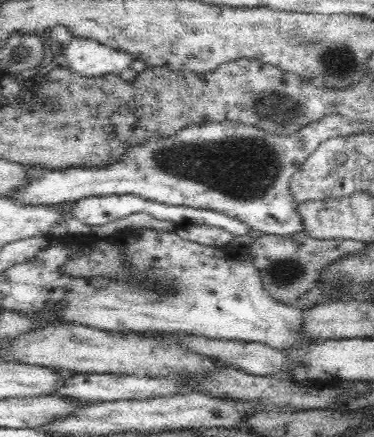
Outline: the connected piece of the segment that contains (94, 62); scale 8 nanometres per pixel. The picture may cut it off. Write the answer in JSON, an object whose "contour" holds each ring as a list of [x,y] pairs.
{"contour":[[[73,37],[63,48],[61,59],[64,65],[86,78],[118,75],[135,61],[124,50],[78,37]]]}

